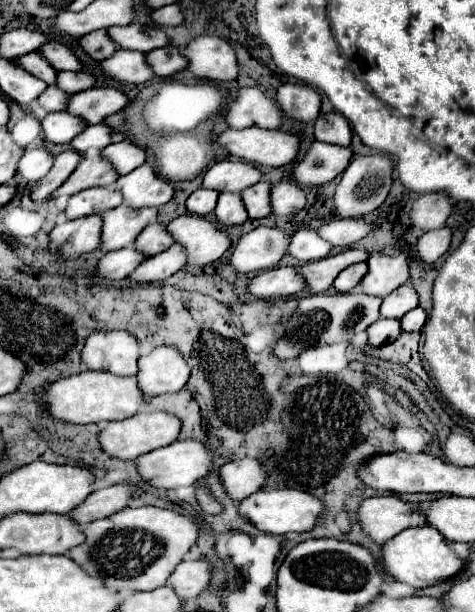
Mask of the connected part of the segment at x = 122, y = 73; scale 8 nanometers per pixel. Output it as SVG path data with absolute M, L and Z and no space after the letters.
M117 50L113 56L101 62L101 70L109 78L125 84L143 84L153 76L151 70L147 70L145 56L135 54L133 50Z

